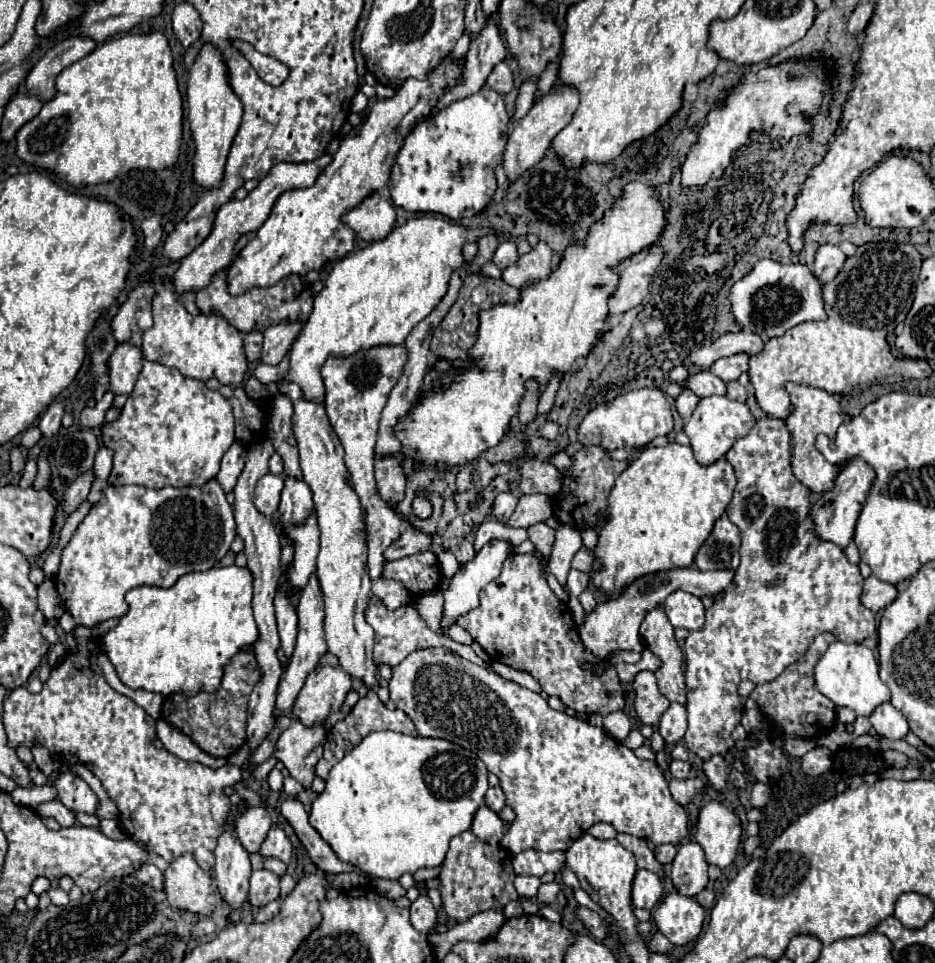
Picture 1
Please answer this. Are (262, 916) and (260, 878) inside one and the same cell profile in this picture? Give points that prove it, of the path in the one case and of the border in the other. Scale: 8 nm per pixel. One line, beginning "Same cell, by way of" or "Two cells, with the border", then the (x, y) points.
Two cells, with the border (255, 911), (257, 909), (260, 909), (261, 907), (266, 906), (266, 904), (269, 904), (270, 902), (279, 899)

